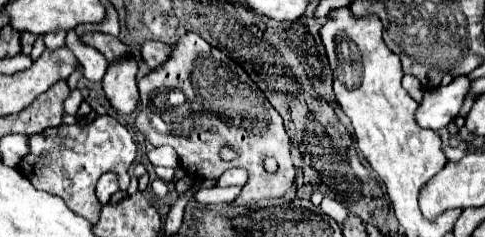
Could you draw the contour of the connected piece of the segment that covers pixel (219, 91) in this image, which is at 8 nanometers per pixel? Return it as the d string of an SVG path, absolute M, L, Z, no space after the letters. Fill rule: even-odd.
M185 33L177 39L171 47L169 59L139 79L139 93L137 129L155 147L171 145L187 175L215 179L233 167L243 167L249 173L239 197L229 203L229 207L253 207L257 203L275 201L293 187L295 167L291 161L291 139L281 115L239 63L209 45L197 33ZM171 91L181 91L185 103L173 107L169 103ZM223 147L233 149L237 159L223 161L219 155ZM267 157L277 159L279 167L275 173L265 171L263 161Z

